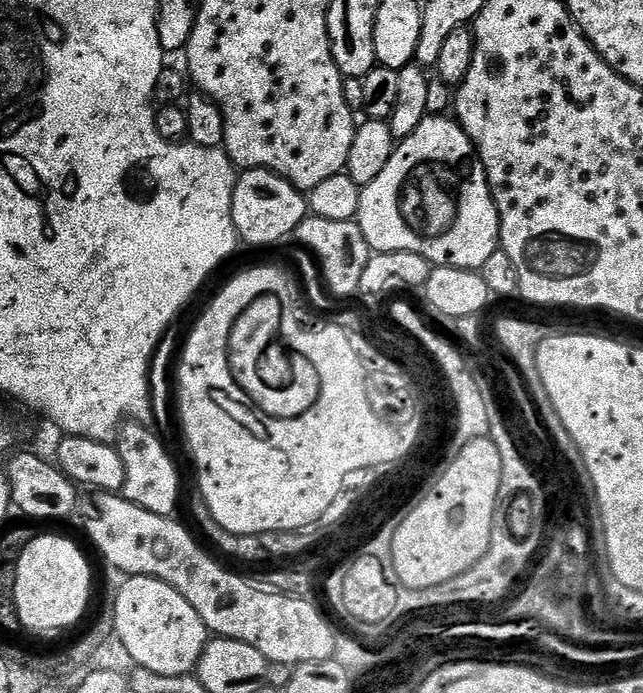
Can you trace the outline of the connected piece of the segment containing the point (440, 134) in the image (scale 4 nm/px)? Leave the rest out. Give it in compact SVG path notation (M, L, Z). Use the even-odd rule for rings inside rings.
M430 114L421 122L418 130L414 130L414 134L410 134L405 140L397 143L390 162L386 162L386 167L382 169L382 174L378 174L378 178L374 178L374 182L361 187L358 214L355 221L356 225L362 230L368 247L372 249L373 253L409 252L426 258L429 265L437 268L471 268L480 270L483 269L484 263L489 260L490 254L494 254L500 248L500 215L496 209L496 203L492 197L492 191L488 185L484 168L479 162L475 148L472 147L472 140L465 134L464 127L461 124L452 118L447 120L448 118L444 114Z

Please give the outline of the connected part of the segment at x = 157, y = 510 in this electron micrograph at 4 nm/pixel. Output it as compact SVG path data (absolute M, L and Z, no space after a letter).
M128 422L119 429L118 447L126 466L126 482L122 495L154 514L175 517L176 507L180 504L180 476L176 473L176 464L172 461L171 454L148 427L144 422Z

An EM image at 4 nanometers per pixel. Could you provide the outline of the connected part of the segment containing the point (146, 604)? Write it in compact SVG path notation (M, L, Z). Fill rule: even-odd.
M130 576L123 582L125 584L116 596L114 633L129 650L133 665L163 676L186 676L195 673L196 663L202 658L204 647L210 639L208 628L202 618L198 618L198 610L194 610L194 606L190 606L190 602L186 602L186 598L178 594L178 590L161 580L149 576Z

